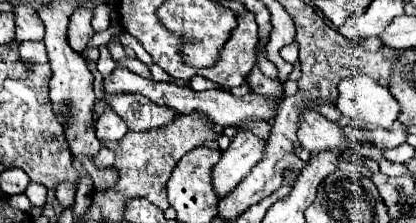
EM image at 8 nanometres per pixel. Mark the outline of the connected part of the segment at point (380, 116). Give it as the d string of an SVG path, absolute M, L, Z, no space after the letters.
M358 75L342 79L338 83L338 91L340 97L336 107L340 113L366 125L390 127L400 113L400 105L390 95L388 87L382 87L372 77Z

